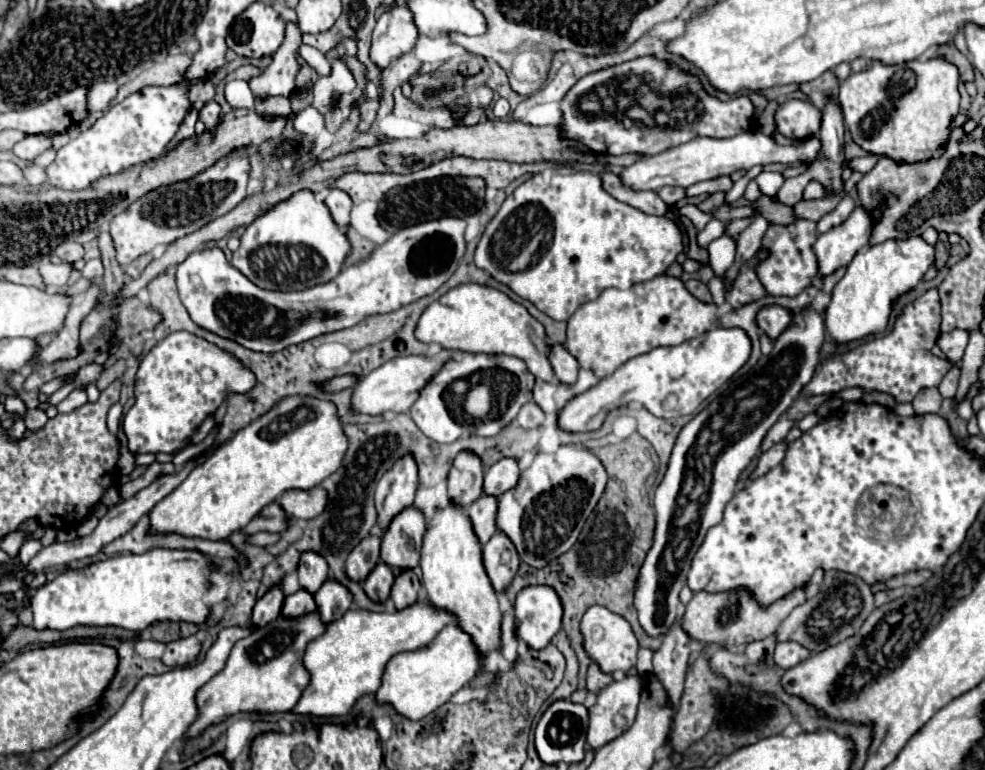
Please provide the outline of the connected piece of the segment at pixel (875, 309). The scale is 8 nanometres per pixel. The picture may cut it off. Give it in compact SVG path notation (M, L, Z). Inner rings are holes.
M908 237L906 241L888 239L884 243L860 249L832 291L832 301L824 315L830 337L838 343L848 343L872 333L882 333L888 325L892 301L900 293L916 287L932 263L934 245L926 243L922 237Z

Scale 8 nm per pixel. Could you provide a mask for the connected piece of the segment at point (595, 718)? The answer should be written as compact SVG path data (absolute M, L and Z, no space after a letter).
M626 675L620 681L608 683L600 693L596 693L596 703L588 709L590 721L588 721L588 745L592 749L598 749L606 745L608 741L616 739L622 735L634 721L636 717L636 707L640 701L640 691L642 691L642 679L638 675Z

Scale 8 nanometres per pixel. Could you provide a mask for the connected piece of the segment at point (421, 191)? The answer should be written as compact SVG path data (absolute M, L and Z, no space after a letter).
M438 177L438 179L418 181L406 187L394 187L386 193L378 219L390 233L398 233L404 227L412 227L424 221L434 221L440 217L466 219L468 215L484 207L484 191L486 191L486 183L480 177L458 177L458 179Z

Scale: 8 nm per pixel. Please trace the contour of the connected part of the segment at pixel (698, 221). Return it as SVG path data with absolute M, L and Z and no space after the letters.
M686 205L686 207L682 207L680 211L676 211L676 209L674 209L674 213L676 213L676 215L686 215L686 217L696 225L696 229L698 229L698 231L702 231L702 229L706 227L706 223L714 217L714 215L708 215L708 213L700 211L696 205Z

